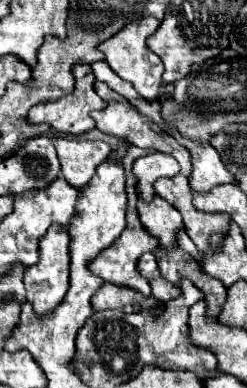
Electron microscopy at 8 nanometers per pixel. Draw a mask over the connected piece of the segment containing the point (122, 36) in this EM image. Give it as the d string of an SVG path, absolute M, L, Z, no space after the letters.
M142 18L140 22L132 22L128 26L124 26L124 30L120 30L120 34L114 34L112 38L108 38L108 42L102 42L98 46L100 52L104 52L106 62L110 64L110 68L124 80L132 82L136 92L146 98L146 100L154 100L158 98L158 86L162 84L162 70L164 64L160 62L160 58L146 46L146 38L160 26L158 18Z

